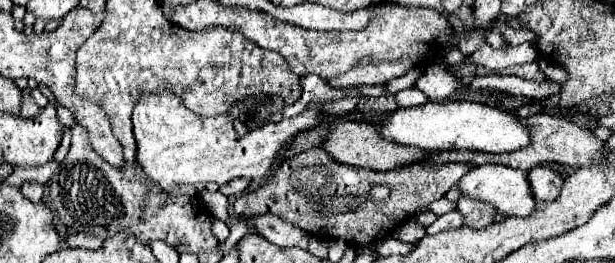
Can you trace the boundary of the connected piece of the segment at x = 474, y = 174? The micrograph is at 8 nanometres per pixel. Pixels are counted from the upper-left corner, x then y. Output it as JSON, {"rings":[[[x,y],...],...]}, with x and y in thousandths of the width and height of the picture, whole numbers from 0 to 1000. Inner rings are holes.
{"rings":[[[785,624],[759,654],[746,684],[746,715],[759,745],[798,768],[818,821],[860,821],[870,783],[870,745],[867,745],[854,646],[837,646],[837,639],[824,639],[811,624]]]}

